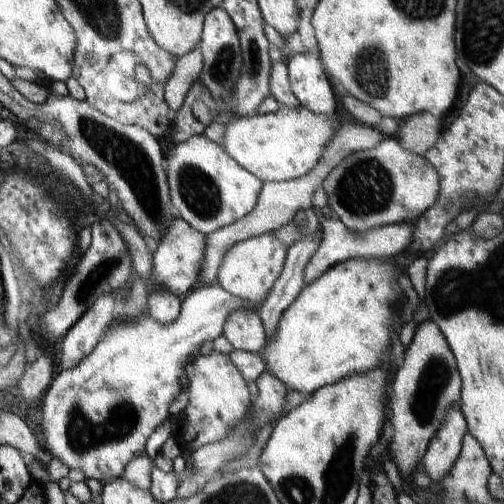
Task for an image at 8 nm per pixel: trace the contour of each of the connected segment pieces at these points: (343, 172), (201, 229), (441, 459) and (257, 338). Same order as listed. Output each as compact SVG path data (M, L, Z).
M388 135L376 148L348 155L323 182L328 205L354 233L364 233L396 223L415 223L439 197L437 170L422 155L407 151L394 136Z
M192 135L186 140L178 142L167 158L167 183L169 195L174 208L194 230L203 235L216 232L237 220L244 218L257 205L257 200L264 182L256 178L251 172L241 167L219 143L202 135Z
M458 407L449 409L442 426L428 445L426 454L420 462L420 470L440 483L453 469L466 433L467 422L462 411Z
M244 308L229 314L223 335L234 349L258 354L267 343L263 322L256 310Z

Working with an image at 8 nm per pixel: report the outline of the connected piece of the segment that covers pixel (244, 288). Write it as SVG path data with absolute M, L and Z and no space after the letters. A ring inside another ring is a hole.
M264 233L234 243L234 246L226 251L218 269L218 284L227 293L246 299L251 303L258 303L260 306L270 292L272 285L282 274L286 255L287 246L284 246L274 233Z

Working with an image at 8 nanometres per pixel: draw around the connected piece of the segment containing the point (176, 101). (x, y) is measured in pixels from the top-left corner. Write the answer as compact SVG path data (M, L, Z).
M200 44L190 53L178 57L174 70L168 77L164 87L165 101L172 112L177 112L194 82L199 80L203 69L203 54Z

